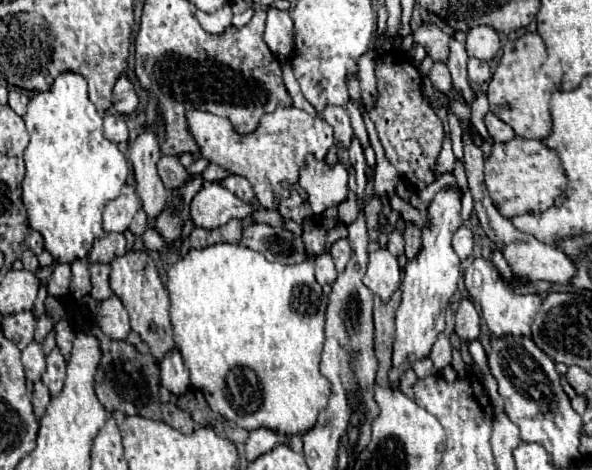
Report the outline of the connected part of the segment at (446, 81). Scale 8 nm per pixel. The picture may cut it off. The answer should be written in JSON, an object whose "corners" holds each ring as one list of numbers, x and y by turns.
{"corners":[[434,62,432,70,430,70,430,80,434,84,436,90,440,92,450,92,452,90,452,78,450,78,450,72,448,72,448,66,444,62]]}

